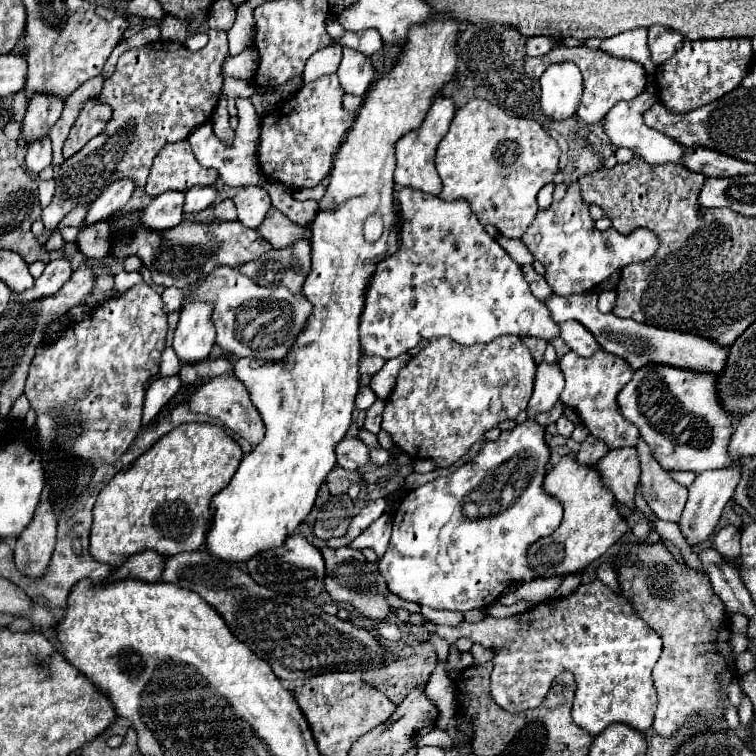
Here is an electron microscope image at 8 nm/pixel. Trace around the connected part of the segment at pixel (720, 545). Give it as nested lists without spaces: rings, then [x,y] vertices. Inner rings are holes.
[[[733,525],[729,527],[723,527],[719,531],[713,533],[711,541],[715,545],[715,549],[727,559],[727,561],[733,561],[739,557],[739,537],[741,537],[741,531]]]

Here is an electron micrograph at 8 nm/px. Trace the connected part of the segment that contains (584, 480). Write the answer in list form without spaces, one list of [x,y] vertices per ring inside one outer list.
[[[563,457],[551,471],[547,471],[543,489],[563,505],[563,519],[549,537],[541,537],[529,549],[529,553],[533,553],[529,559],[531,567],[539,579],[565,577],[569,573],[583,571],[629,529],[617,513],[615,497],[609,493],[609,489],[603,487],[595,467],[579,465],[573,457]]]

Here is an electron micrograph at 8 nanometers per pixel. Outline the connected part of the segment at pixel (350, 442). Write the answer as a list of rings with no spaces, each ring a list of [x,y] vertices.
[[[345,437],[345,441],[337,445],[335,453],[337,453],[337,465],[349,471],[355,471],[371,461],[371,449],[359,437],[353,439]]]

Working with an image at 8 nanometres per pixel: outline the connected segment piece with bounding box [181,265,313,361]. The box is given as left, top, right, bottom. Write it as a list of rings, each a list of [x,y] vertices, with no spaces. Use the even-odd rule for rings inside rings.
[[[217,265],[211,273],[201,275],[195,285],[197,287],[183,297],[181,309],[193,301],[213,305],[211,321],[217,329],[215,345],[235,357],[261,357],[263,361],[285,359],[313,309],[303,293],[291,293],[285,287],[261,287],[243,275],[237,267],[229,265]]]

